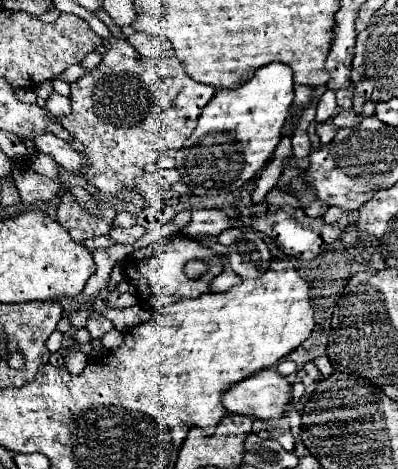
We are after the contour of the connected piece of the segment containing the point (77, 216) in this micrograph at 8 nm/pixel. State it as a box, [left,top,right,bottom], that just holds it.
[57,194,115,242]

